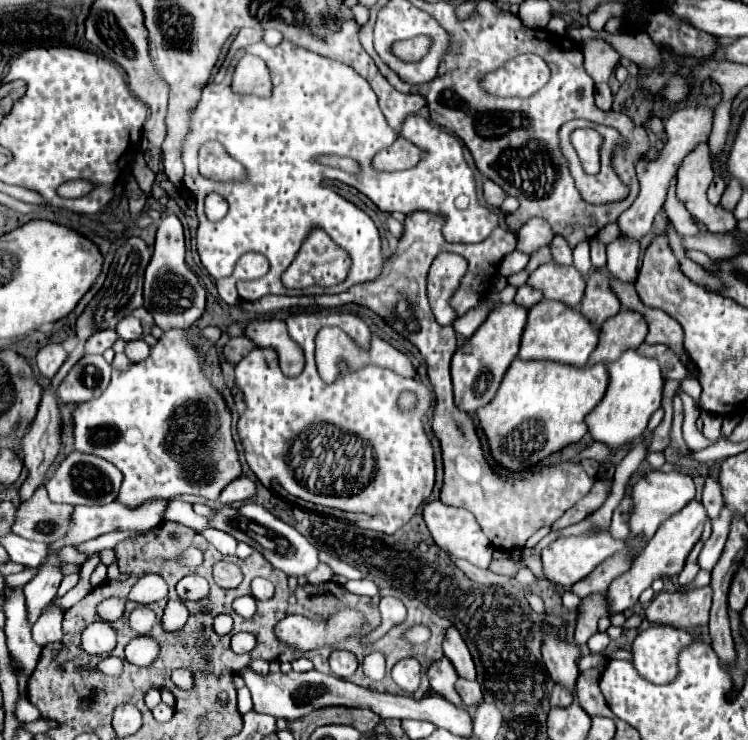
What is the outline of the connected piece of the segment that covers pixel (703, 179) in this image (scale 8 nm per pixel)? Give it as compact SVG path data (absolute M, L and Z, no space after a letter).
M700 145L692 155L688 155L678 169L676 197L684 203L690 217L704 225L710 233L732 231L732 213L724 213L706 199L706 189L714 179L714 169L710 163L708 145Z

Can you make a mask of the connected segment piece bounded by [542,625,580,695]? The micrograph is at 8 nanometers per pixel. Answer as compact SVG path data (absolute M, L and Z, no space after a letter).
M544 625L544 633L546 635L544 635L542 657L552 681L566 687L572 695L576 695L576 679L580 673L576 667L576 661L578 661L580 649L572 643L560 641L550 625Z

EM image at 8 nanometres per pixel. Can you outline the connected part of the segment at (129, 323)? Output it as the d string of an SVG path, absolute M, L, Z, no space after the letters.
M124 317L118 325L116 325L116 333L118 337L122 337L124 341L134 341L142 337L142 325L136 317Z

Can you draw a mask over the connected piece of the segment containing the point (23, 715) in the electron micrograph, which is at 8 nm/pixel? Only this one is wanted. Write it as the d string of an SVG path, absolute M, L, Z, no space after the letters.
M24 695L18 697L14 715L16 715L18 721L36 721L36 719L40 719L40 711L38 711L38 709L36 709Z

